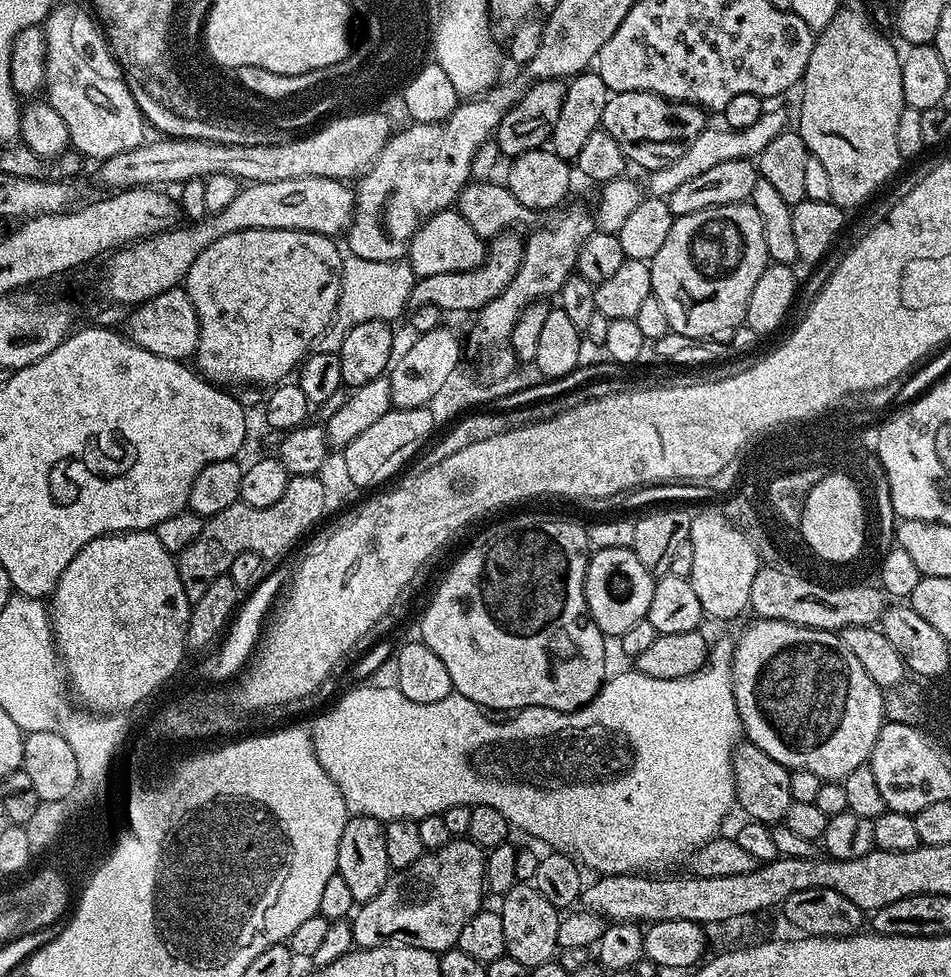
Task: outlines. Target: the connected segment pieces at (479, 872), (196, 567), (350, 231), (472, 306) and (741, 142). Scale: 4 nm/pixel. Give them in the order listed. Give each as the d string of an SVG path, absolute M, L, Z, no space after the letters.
M453 838L446 846L425 851L409 868L393 871L380 893L361 903L351 917L356 948L401 944L443 954L456 947L466 922L482 910L485 849L467 838Z
M319 475L294 476L289 479L286 492L282 498L278 498L278 502L274 502L274 506L259 508L237 502L207 517L202 526L202 534L198 534L198 538L194 538L194 542L190 542L190 546L178 554L176 565L186 590L186 598L189 602L202 598L210 582L228 573L238 554L253 552L275 558L287 548L294 547L312 527L311 532L320 524L318 522L324 516L324 499L324 481Z
M504 84L489 88L479 98L468 98L457 103L455 110L438 124L409 123L409 128L397 131L389 137L380 158L359 177L355 185L356 210L354 219L346 229L348 249L351 255L358 258L370 258L370 262L386 262L387 260L404 260L408 243L412 235L424 224L433 212L451 205L459 197L460 192L470 183L474 154L483 144L493 139L500 119L510 111L520 99L521 85Z
M509 230L500 236L491 237L484 254L484 261L480 263L480 267L474 270L419 277L412 287L412 293L408 299L409 305L413 309L421 308L427 304L438 306L446 314L452 314L452 312L475 314L479 312L496 296L500 296L502 290L506 290L506 286L510 286L514 274L518 274L525 242L525 237L519 236L520 234L519 231Z
M765 110L758 118L758 122L754 122L754 126L746 126L742 129L719 127L704 127L702 134L698 134L698 138L694 138L694 142L690 142L690 146L686 146L686 150L682 150L681 156L674 158L674 162L661 168L651 169L649 176L652 177L648 180L647 191L653 196L666 198L670 194L674 194L674 190L678 190L678 186L683 186L685 182L691 182L697 174L703 174L705 170L710 170L721 162L752 160L759 157L760 152L766 150L766 146L770 146L770 142L774 142L774 138L778 138L778 134L782 134L786 130L783 114L772 112L772 110Z

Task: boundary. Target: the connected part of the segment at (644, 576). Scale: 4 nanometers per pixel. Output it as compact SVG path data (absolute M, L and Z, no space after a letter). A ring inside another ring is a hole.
M631 548L595 549L588 561L588 569L584 579L588 613L592 615L592 621L598 625L605 637L618 638L623 632L630 630L630 626L634 626L634 622L647 617L650 610L650 598L654 595L655 585L656 580L653 573L648 572L646 566L642 566L642 562L638 562L638 554L634 554Z

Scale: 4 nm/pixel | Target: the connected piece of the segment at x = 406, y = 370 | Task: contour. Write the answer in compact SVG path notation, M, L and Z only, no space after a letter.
M441 326L421 332L415 337L416 341L395 357L390 371L387 373L390 382L393 408L423 408L431 402L431 398L446 383L456 368L461 367L460 340L448 329Z

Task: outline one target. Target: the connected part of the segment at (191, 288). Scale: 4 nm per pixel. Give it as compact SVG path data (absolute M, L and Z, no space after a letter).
M242 230L234 234L226 234L214 246L206 246L198 258L194 258L194 266L182 281L184 292L194 302L194 310L198 314L200 323L200 333L198 334L198 346L194 357L195 367L201 376L206 380L211 380L217 386L232 386L228 384L268 384L275 386L281 382L287 381L288 376L297 371L301 360L304 359L309 351L311 343L319 335L332 325L332 320L336 317L336 307L338 306L338 294L340 293L340 283L342 282L342 252L336 249L337 241L330 236L314 234L313 232L303 232L302 230Z

